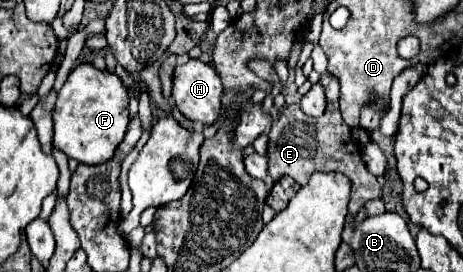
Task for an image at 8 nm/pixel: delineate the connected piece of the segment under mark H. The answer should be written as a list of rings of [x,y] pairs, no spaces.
[[[190,59],[174,71],[174,101],[178,111],[190,121],[212,125],[222,111],[222,81],[214,67],[200,59]]]

